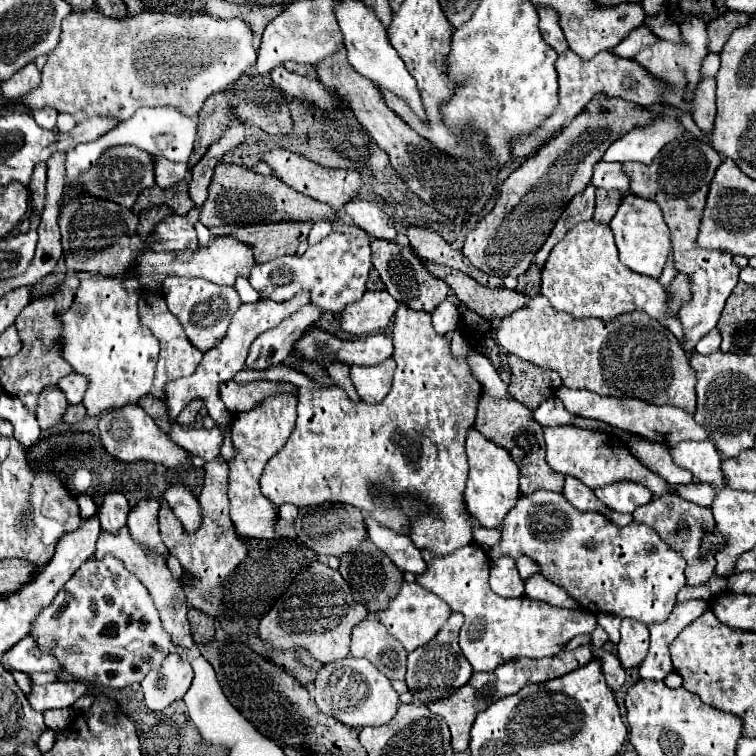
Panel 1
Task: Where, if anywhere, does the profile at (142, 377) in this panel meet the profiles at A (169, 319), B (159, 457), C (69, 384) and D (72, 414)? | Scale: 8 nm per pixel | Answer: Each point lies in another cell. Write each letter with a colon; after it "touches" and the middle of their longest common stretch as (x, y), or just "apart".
A: touches (151, 333)
B: touches (116, 407)
C: touches (88, 382)
D: touches (85, 408)

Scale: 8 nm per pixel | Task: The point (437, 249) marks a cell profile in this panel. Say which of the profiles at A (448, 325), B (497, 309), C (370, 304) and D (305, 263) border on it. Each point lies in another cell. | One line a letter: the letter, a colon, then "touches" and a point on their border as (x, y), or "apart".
A: apart
B: touches (465, 273)
C: apart
D: apart

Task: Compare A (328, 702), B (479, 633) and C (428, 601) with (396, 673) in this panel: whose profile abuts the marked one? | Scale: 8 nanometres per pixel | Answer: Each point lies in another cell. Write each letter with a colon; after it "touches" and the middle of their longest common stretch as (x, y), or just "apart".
A: touches (372, 664)
B: apart
C: touches (392, 635)

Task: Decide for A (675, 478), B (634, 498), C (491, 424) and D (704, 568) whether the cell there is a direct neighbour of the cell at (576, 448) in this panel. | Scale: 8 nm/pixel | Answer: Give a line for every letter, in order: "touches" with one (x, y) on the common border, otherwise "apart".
A: touches (647, 467)
B: touches (627, 481)
C: touches (545, 456)
D: touches (661, 495)

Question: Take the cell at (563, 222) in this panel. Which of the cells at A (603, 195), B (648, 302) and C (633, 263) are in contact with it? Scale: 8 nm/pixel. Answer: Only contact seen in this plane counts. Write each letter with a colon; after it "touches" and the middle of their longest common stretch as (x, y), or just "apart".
A: touches (594, 203)
B: touches (563, 237)
C: apart

